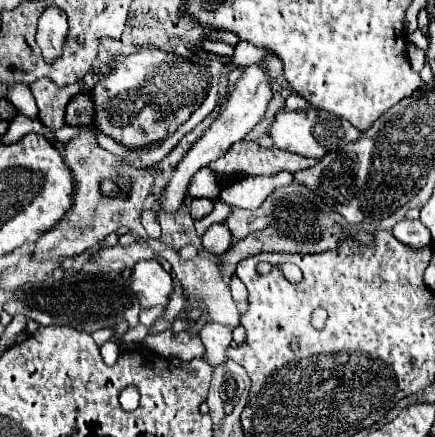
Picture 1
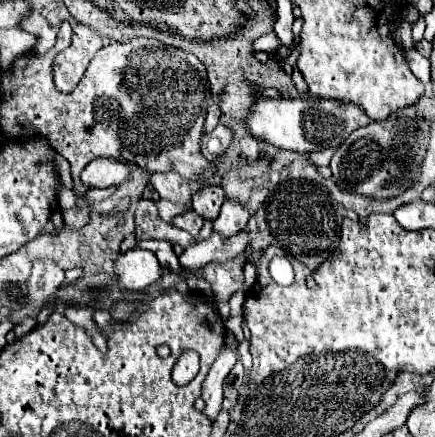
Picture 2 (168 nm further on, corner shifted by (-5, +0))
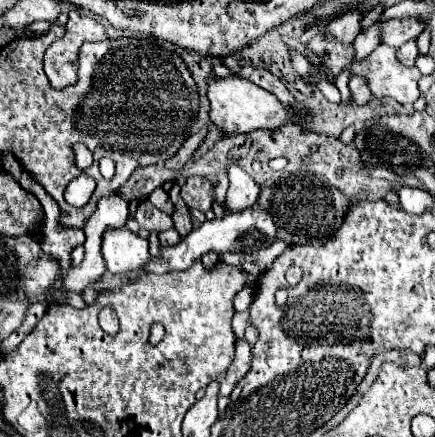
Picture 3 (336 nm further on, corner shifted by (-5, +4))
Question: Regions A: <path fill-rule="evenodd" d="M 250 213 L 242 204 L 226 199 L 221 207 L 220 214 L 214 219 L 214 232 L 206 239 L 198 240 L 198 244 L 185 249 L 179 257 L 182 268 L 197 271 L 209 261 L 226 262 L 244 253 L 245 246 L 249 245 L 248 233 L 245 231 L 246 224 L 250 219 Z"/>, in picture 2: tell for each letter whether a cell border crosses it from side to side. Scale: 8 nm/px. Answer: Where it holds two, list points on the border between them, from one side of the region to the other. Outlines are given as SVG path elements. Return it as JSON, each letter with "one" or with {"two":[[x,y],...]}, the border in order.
{"A":{"two":[[244,231],[240,230],[227,238],[213,232]]}}

